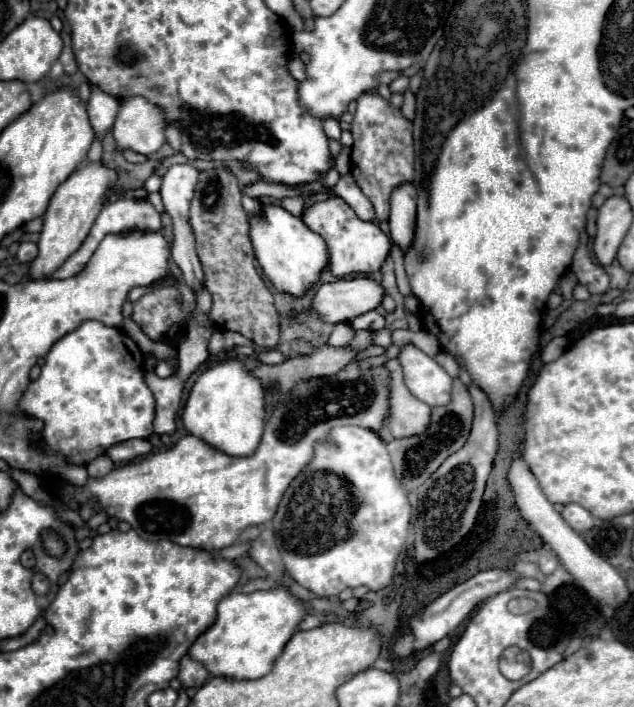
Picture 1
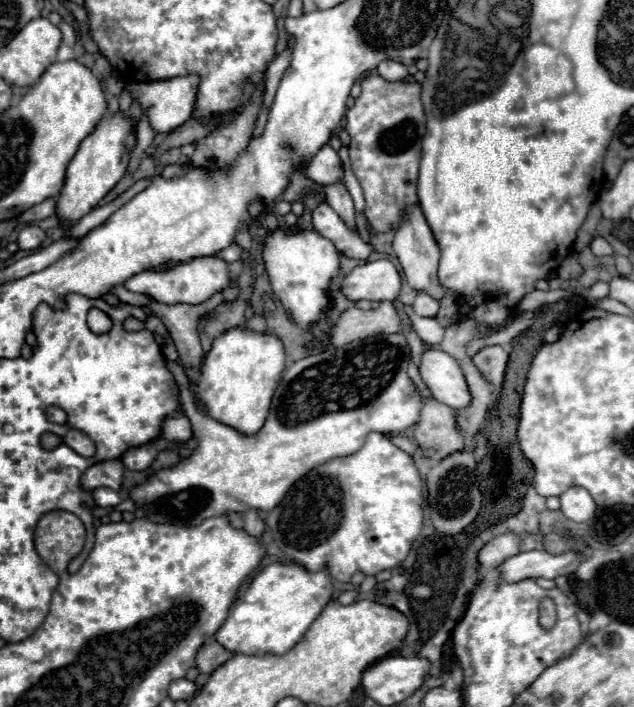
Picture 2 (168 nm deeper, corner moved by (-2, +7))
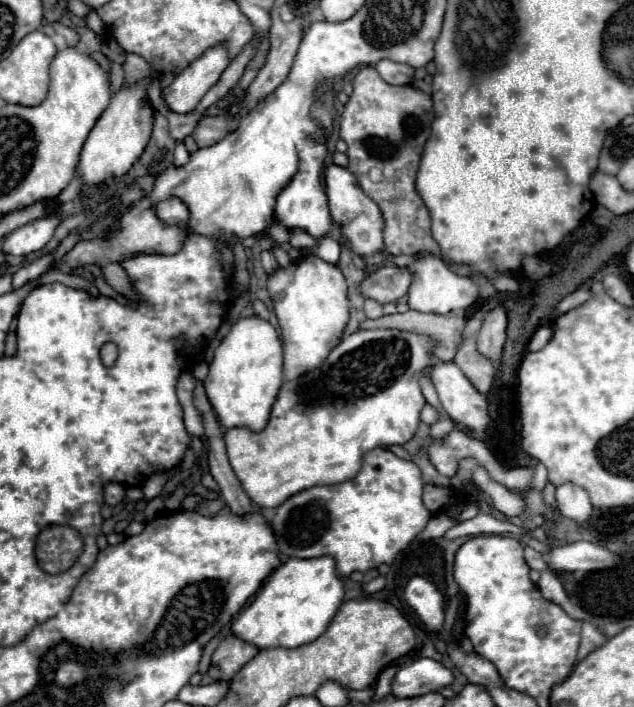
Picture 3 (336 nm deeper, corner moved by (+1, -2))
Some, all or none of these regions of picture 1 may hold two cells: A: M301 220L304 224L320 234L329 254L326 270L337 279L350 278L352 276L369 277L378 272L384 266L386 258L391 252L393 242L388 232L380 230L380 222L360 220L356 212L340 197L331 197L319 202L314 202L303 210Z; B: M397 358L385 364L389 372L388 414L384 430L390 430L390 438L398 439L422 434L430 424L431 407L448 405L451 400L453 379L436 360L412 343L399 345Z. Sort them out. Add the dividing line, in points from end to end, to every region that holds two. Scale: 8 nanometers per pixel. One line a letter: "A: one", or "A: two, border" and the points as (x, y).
A: one
B: two, border (397, 358), (402, 371), (403, 384), (415, 397), (424, 401), (430, 407)

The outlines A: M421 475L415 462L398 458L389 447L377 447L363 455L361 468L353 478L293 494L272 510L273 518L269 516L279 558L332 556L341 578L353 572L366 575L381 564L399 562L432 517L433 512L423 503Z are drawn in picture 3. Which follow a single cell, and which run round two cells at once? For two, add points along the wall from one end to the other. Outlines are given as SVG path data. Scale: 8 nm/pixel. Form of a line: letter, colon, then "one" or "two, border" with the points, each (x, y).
A: one

